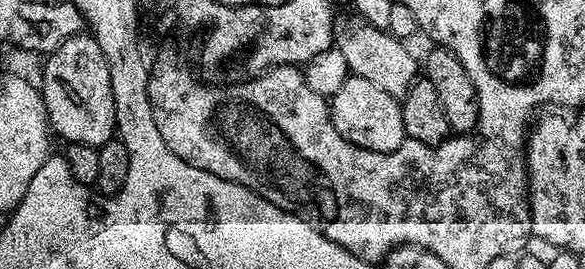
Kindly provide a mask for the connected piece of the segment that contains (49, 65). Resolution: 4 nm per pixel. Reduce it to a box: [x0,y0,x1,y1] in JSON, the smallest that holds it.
[43,33,116,149]

